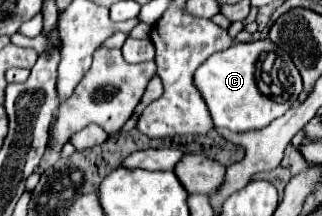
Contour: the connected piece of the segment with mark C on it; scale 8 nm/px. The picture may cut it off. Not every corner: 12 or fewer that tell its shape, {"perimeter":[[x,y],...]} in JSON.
{"perimeter":[[266,39],[234,43],[196,71],[214,127],[262,129],[294,103],[258,89]]}

